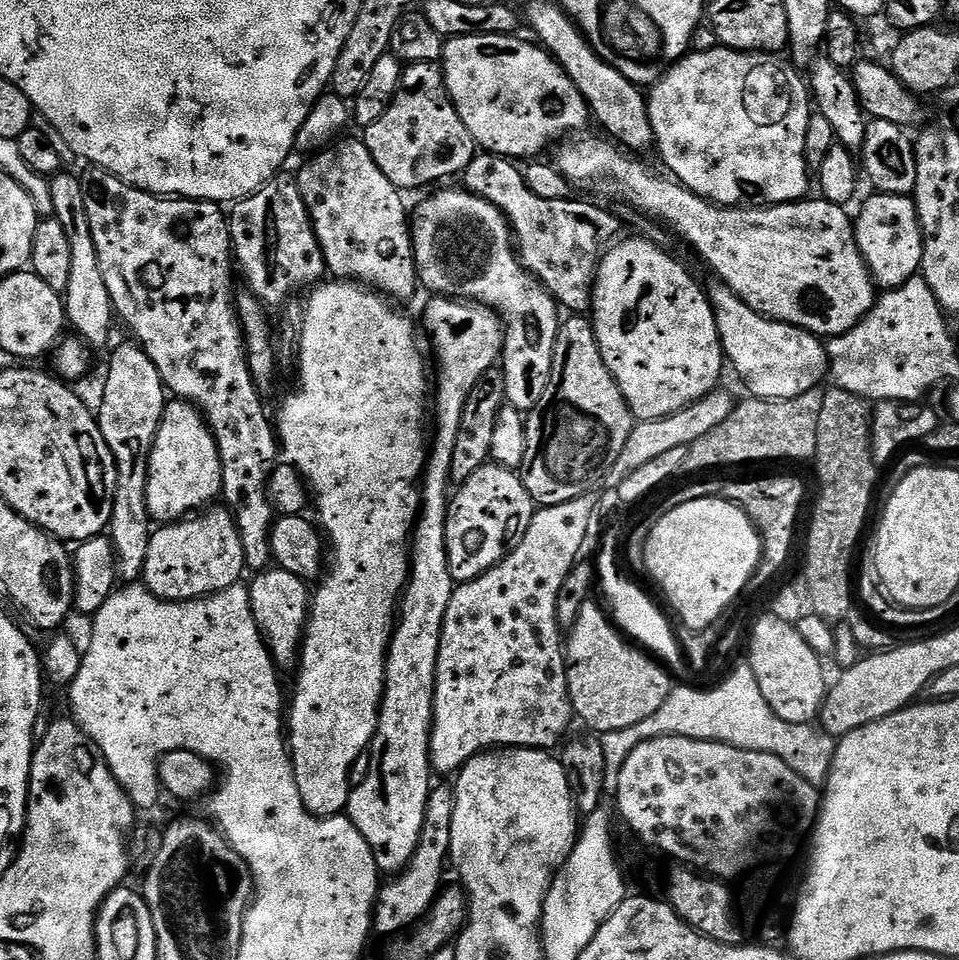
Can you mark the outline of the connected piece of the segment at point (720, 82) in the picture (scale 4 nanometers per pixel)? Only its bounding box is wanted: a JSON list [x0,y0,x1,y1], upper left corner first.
[646,47,814,208]

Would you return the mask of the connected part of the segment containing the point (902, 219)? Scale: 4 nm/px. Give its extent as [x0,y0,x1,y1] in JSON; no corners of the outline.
[854,192,924,290]

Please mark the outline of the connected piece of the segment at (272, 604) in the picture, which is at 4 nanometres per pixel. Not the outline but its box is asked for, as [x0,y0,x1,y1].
[247,566,310,669]

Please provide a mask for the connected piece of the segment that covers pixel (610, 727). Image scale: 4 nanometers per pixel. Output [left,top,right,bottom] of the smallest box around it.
[564,603,674,734]

